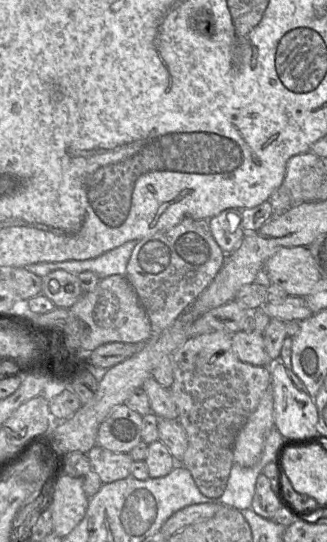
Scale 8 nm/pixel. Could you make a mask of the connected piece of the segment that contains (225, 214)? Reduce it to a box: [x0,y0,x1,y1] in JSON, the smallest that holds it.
[206,208,245,254]

